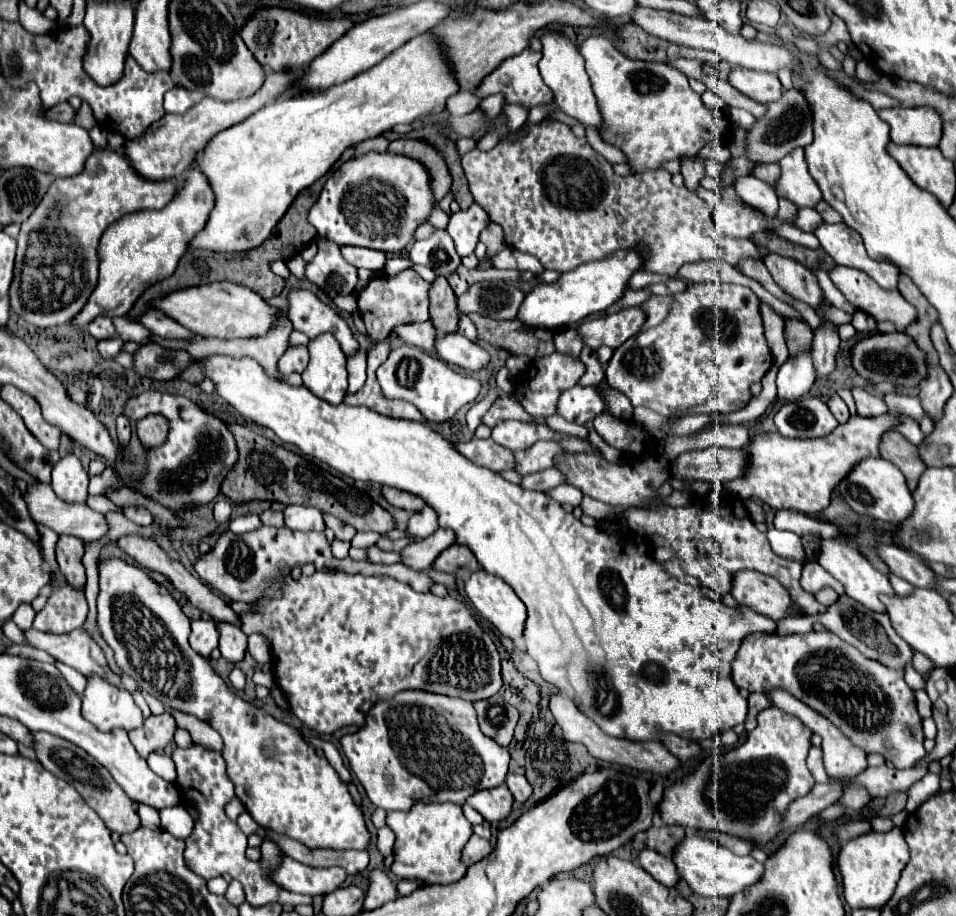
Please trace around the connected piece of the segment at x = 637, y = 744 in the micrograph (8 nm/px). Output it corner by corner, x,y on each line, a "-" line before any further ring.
555,693
549,697
549,709
551,709
557,725
563,729
563,737
567,741
583,743
589,749
589,753
601,761
633,767
639,771
653,771
653,773
669,773
679,765
679,759
671,757
671,753
667,753
667,749
663,749
663,745
659,745
657,741
627,741
627,739
617,739
617,737
605,735
599,729
599,725
593,719
589,719
585,713
581,713
577,709
577,705
563,693

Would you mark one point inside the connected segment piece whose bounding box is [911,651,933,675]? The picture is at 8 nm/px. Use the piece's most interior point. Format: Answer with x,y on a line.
920,662

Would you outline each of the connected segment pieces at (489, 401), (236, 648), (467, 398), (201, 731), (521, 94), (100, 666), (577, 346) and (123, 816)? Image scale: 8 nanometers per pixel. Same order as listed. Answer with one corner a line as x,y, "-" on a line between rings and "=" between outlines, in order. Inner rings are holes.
491,377
491,381
489,381
489,383
491,383
491,391
489,391
489,395
487,395
481,403
473,405
473,407
467,411
467,427
469,427
469,431
471,431
471,433
475,433
477,425
481,423
483,413
493,405
495,395
499,395
499,393
497,393
497,385
495,385
495,377
=
225,621
217,623
217,629
219,629
219,651
221,651
221,655
231,663
241,661
245,655
245,649
247,649
245,633
237,625
225,623
=
401,345
389,353
387,361
377,369
377,381
387,397
413,403
425,421
449,421
465,403
475,401
483,387
479,379
459,375
439,357
431,357
411,345
=
167,709
167,711
175,717
175,723
179,727
183,727
183,729
187,729
191,733
191,737
195,741
199,741
201,745
209,745
209,749
215,749
215,751
223,749
221,735
213,727
209,727
205,721
197,719
191,713
183,713
183,711
177,711
177,709
=
525,49
523,53
505,59
493,73
489,73
489,75
473,89
473,93
475,93
479,99
485,99
485,97
495,95
495,93
501,93
503,99
505,99
505,105
517,103
517,105
523,105
525,109
533,109
535,105
549,105
549,103
553,103
553,93
551,93
551,89
543,83
541,73
539,73
539,69
537,69
539,59
541,59
541,53
535,53
535,51
531,51
531,49
=
29,629
29,631
25,631
25,637
29,639
29,643
33,647
47,651
53,659
73,667
81,675
85,675
85,677
99,675
105,681
109,681
111,685
121,687
119,675
115,675
109,669
101,647
91,639
91,635
85,629
75,629
75,631
63,633
63,635
=
573,327
569,329
563,329
563,331
557,331
555,337
553,337
553,343
555,343
555,349
561,351
561,353
567,353
567,355
575,355
579,357
581,355
581,349
583,349
583,341
581,337
577,337
577,331
=
31,731
31,735
33,735
33,749
37,755
37,761
53,775
71,783
79,791
79,795
99,813
99,817
105,821
105,825
111,831
123,835
123,833
131,833
131,829
137,829
141,825
139,815
133,807
133,801
123,793
123,789
119,789
119,785
115,785
115,779
111,777
111,773
107,773
107,769
103,769
103,765
99,765
91,755
83,753
83,749
51,733

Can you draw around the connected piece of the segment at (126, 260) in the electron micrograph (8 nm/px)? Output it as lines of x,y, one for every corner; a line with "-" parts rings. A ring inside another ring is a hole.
191,165
183,187
167,207
163,207
161,211
137,211
121,217
115,225
111,225
101,237
99,283
91,293
91,301
87,301
87,305
81,309
79,317
71,321
71,325
85,327
97,315
127,315
145,289
149,289
157,281
167,279
175,271
193,237
205,227
213,207
215,193
209,179
203,175
199,165

